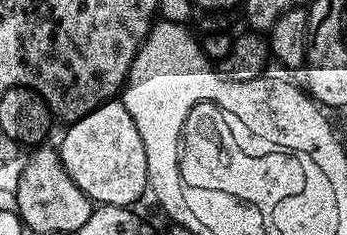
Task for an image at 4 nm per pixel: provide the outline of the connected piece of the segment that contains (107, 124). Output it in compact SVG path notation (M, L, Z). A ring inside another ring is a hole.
M115 97L108 100L107 103L101 103L92 113L88 113L80 121L69 124L65 130L66 136L63 137L62 144L57 144L56 150L58 155L62 158L64 169L70 174L72 181L76 181L76 185L88 196L91 204L101 205L103 207L133 208L135 206L134 202L136 202L142 194L147 194L150 178L148 177L148 157L144 153L144 141L140 137L140 129L136 129L136 121L132 121L132 113L128 113L126 104L122 102L121 98Z

